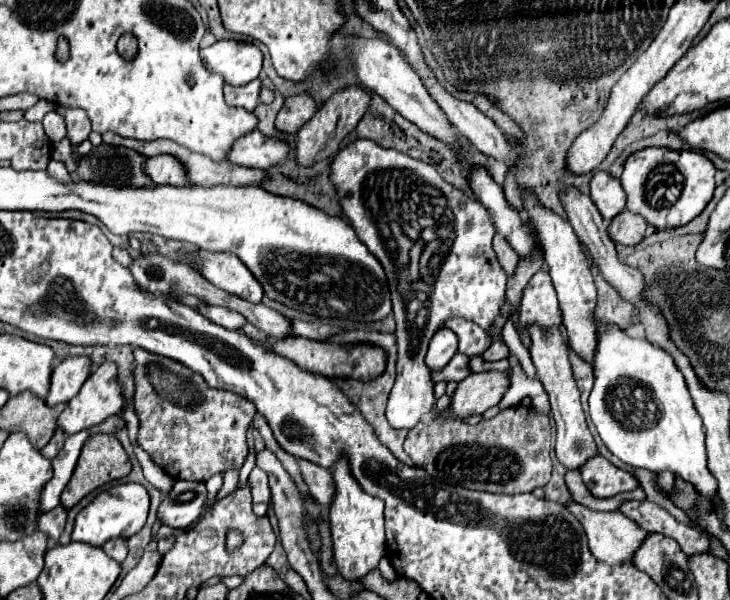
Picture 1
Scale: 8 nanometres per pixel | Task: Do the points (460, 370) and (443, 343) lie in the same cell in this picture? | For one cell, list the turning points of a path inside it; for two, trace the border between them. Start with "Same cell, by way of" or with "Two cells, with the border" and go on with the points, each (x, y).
Two cells, with the border (432, 371), (439, 371), (445, 368), (445, 366), (449, 364), (449, 362), (453, 359), (453, 356), (455, 356), (455, 354), (459, 352)

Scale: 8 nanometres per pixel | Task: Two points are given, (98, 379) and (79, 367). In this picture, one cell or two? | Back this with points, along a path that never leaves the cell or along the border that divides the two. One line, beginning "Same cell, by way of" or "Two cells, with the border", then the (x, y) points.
Two cells, with the border (66, 403), (79, 393), (81, 386), (83, 386), (85, 380), (87, 380), (87, 378), (89, 377), (93, 365)

